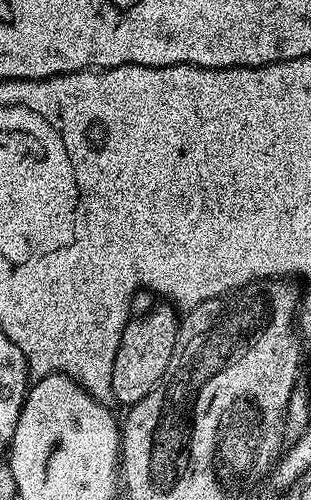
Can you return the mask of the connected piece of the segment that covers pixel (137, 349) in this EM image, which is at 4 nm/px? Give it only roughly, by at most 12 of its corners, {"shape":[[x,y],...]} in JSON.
{"shape":[[159,303],[128,321],[113,359],[111,394],[123,407],[157,387],[180,318]]}

